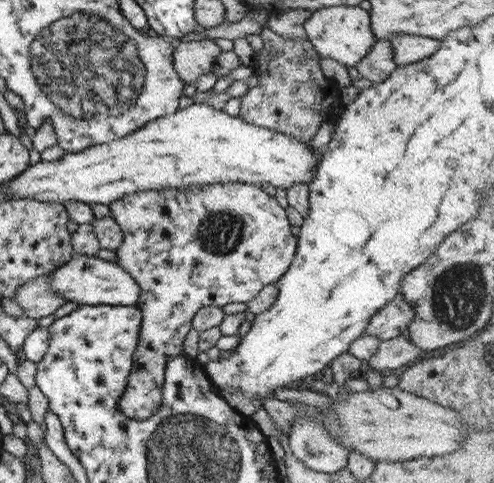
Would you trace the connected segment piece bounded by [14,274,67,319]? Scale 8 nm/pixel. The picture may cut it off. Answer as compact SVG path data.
M50 274L37 276L17 290L14 299L24 309L25 316L41 319L54 314L67 303L64 297L57 295L50 288L50 281Z

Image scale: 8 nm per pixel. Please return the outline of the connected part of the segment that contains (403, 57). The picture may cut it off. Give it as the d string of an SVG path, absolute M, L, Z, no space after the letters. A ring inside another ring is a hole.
M395 34L389 41L393 46L393 57L397 66L424 60L432 56L441 45L439 40L412 34Z

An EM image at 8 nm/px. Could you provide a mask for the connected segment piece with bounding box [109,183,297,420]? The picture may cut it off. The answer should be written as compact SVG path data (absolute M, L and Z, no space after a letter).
M224 183L142 190L115 200L109 208L123 232L123 243L115 251L116 263L139 284L141 297L137 306L143 316L139 343L132 357L133 370L118 410L127 416L127 420L146 420L162 405L166 364L174 356L185 355L183 342L198 310L212 305L222 308L230 302L250 302L267 284L278 282L294 260L297 239L290 231L286 209L255 184Z

